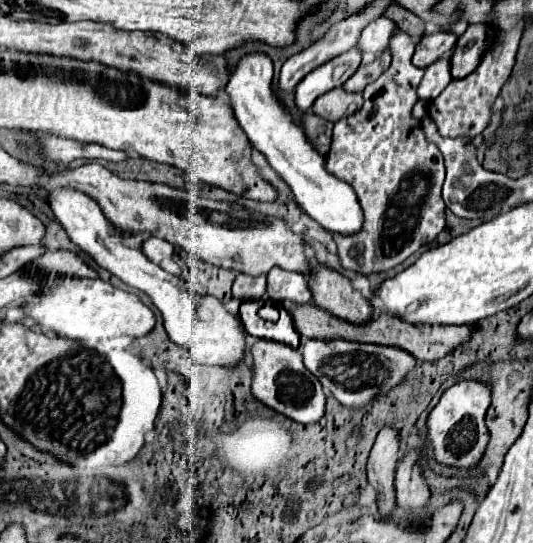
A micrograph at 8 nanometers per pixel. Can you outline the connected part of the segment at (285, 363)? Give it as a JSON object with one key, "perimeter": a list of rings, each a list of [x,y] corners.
{"perimeter":[[[259,339],[253,349],[253,395],[275,409],[277,413],[297,421],[297,423],[317,423],[325,413],[325,395],[321,391],[321,383],[313,373],[309,373],[303,365],[301,353],[293,347],[285,347],[275,341]]]}

